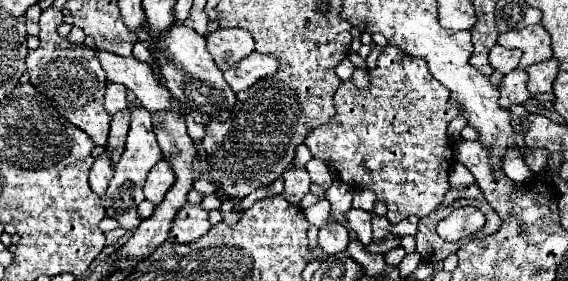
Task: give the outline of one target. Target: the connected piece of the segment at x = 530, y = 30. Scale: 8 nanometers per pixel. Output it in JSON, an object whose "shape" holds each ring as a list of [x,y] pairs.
{"shape":[[[540,24],[538,26],[528,26],[524,30],[502,32],[498,36],[498,44],[504,46],[504,48],[522,50],[522,60],[520,60],[522,68],[528,68],[530,64],[552,58],[550,34]]]}

